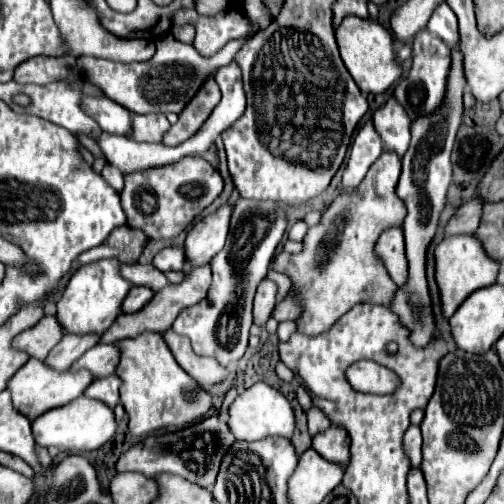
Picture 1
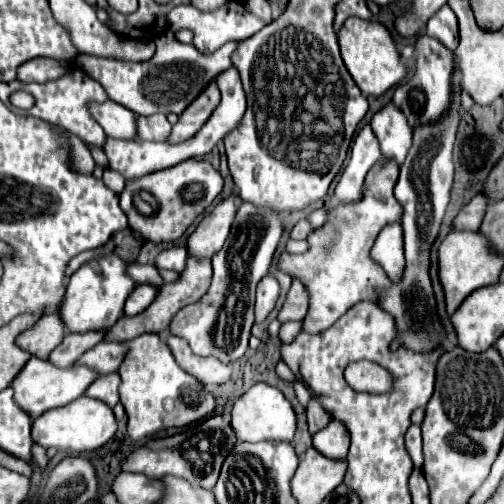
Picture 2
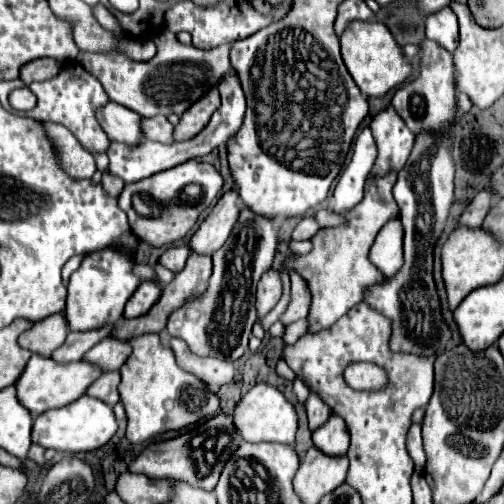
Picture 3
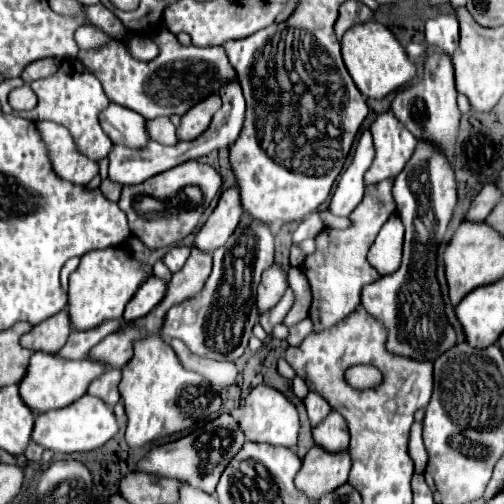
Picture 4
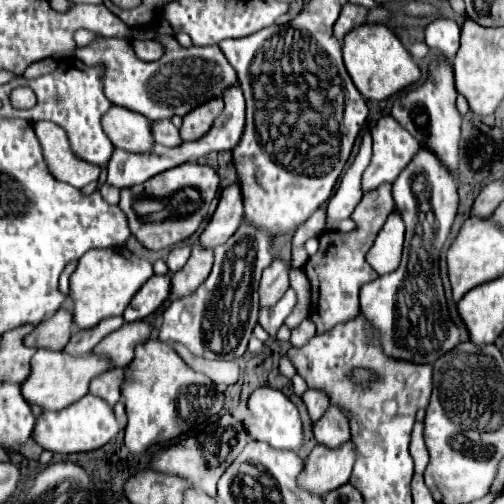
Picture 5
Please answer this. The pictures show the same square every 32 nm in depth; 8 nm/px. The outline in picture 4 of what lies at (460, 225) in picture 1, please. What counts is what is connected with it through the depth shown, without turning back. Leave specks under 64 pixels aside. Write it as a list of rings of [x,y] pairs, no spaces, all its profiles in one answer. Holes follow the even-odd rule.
[[[488,184],[478,192],[478,196],[472,200],[464,220],[466,222],[484,222],[486,216],[492,212],[496,202],[502,198],[502,192],[496,188],[496,184]]]

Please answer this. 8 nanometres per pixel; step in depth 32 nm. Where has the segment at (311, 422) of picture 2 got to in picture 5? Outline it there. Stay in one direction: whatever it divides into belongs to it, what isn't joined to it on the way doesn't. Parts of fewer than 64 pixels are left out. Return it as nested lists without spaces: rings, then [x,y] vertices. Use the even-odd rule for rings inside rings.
[[[308,390],[308,392],[302,396],[302,400],[304,400],[306,408],[308,408],[308,414],[310,414],[312,422],[318,422],[318,420],[326,414],[326,410],[328,410],[328,406],[330,406],[330,400],[328,400],[328,398],[324,396],[324,392],[320,392],[320,390]]]

